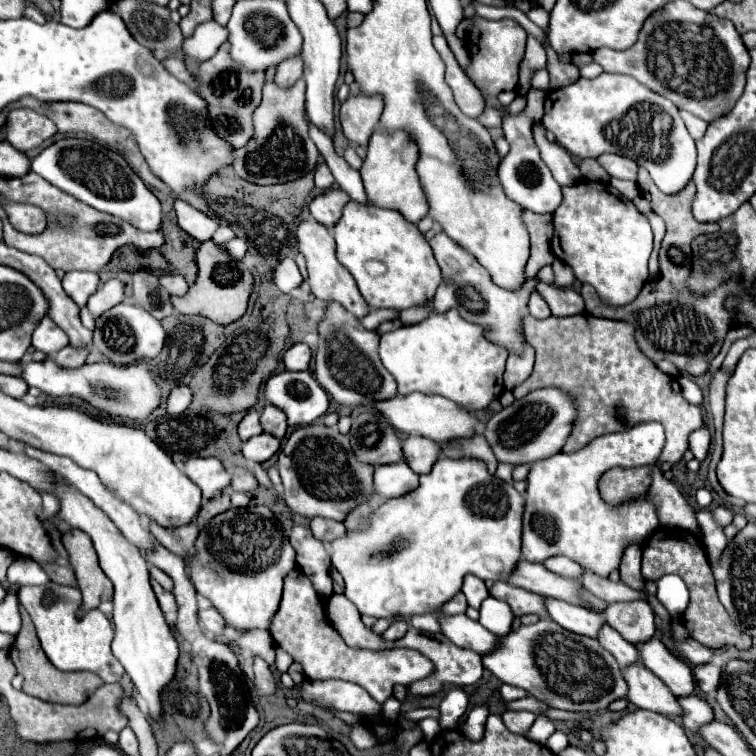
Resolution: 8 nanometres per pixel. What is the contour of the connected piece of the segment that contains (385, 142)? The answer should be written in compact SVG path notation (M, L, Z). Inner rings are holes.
M376 130L368 144L368 156L360 168L362 182L368 196L368 206L396 210L412 224L420 222L428 214L428 200L424 196L420 178L414 170L416 158L418 158L416 144L406 144L404 132L394 132L386 136L384 132Z

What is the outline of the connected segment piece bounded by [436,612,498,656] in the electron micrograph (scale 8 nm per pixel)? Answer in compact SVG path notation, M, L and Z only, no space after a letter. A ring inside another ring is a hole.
M436 612L436 618L442 626L442 634L460 648L468 648L480 656L486 656L498 644L498 638L494 634L490 634L480 622L470 620L466 614L444 616L442 612Z

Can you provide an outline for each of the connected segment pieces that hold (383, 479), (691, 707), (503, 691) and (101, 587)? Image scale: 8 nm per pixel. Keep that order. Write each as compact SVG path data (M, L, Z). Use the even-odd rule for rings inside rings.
M406 462L376 466L374 470L374 496L396 498L412 492L418 486L418 474L414 474Z
M686 696L686 698L680 698L678 702L680 702L680 706L684 708L682 726L684 726L688 732L698 734L702 724L712 722L714 712L712 712L710 704L708 704L702 696Z
M504 684L504 686L500 688L500 696L502 696L502 700L504 700L504 702L512 702L512 700L526 698L528 694L524 694L524 690L522 690L522 688L514 688L514 686Z
M70 530L62 536L62 544L82 592L82 612L94 610L104 598L112 598L112 584L98 566L92 540L80 530Z

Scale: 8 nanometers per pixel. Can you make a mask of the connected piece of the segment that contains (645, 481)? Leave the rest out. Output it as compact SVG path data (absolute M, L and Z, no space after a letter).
M640 466L640 468L612 468L598 482L600 496L610 506L620 506L624 502L644 498L648 486L650 486L648 466Z

